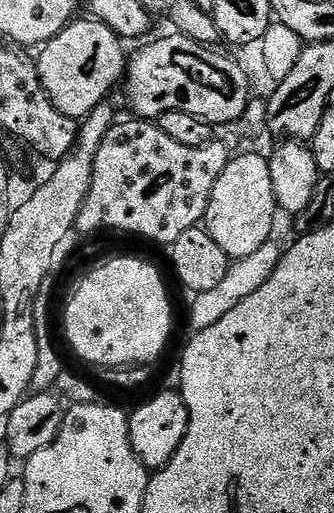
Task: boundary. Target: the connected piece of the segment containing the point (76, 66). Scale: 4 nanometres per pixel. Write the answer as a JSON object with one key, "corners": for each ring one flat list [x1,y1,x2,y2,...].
{"corners":[[90,17,76,19,63,29,54,39,41,48,40,57,37,56,37,69,39,78,42,79,44,90,50,95,52,105,58,107,68,118,82,121,85,117,105,102,105,97,114,87,121,82,126,71,126,52,121,38,110,31,105,24]]}

